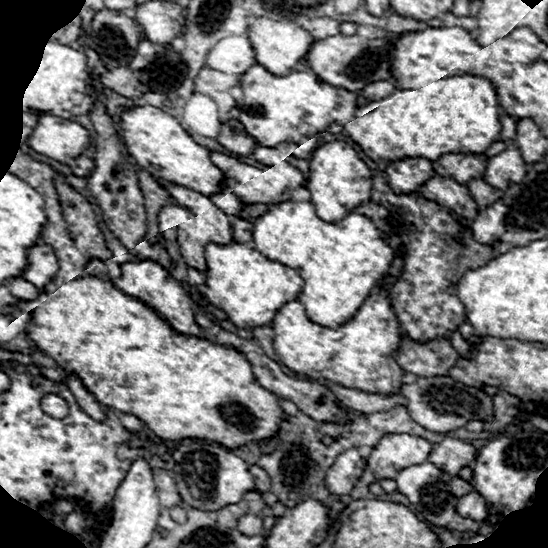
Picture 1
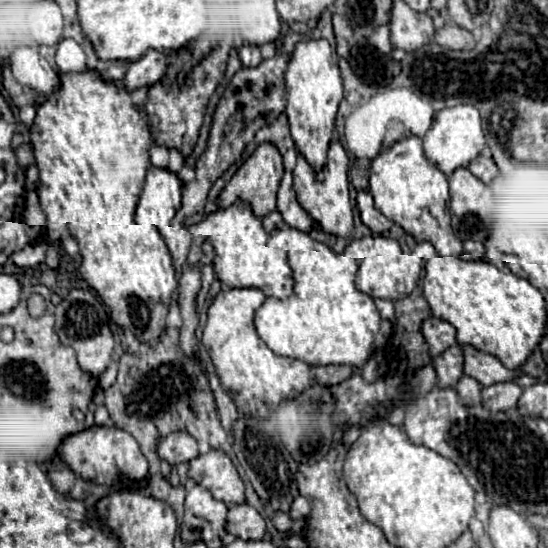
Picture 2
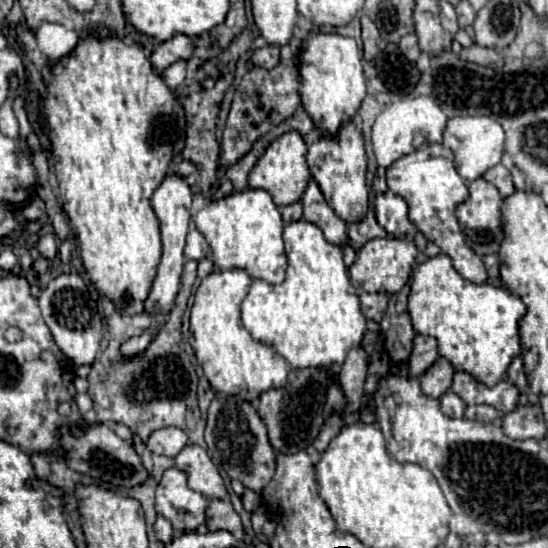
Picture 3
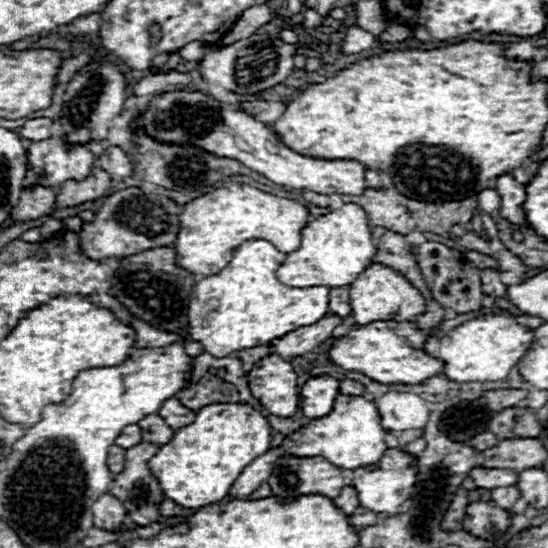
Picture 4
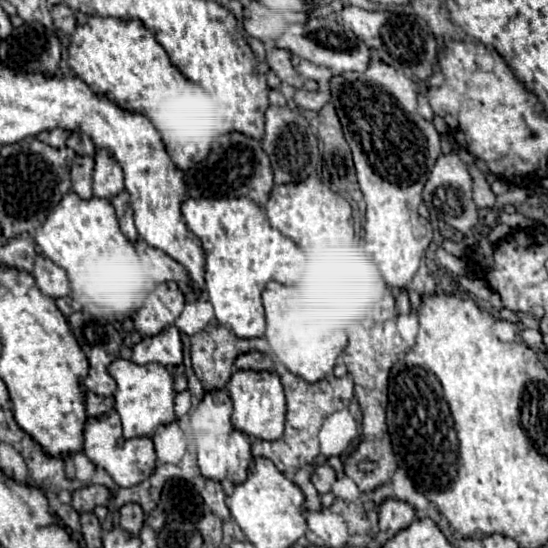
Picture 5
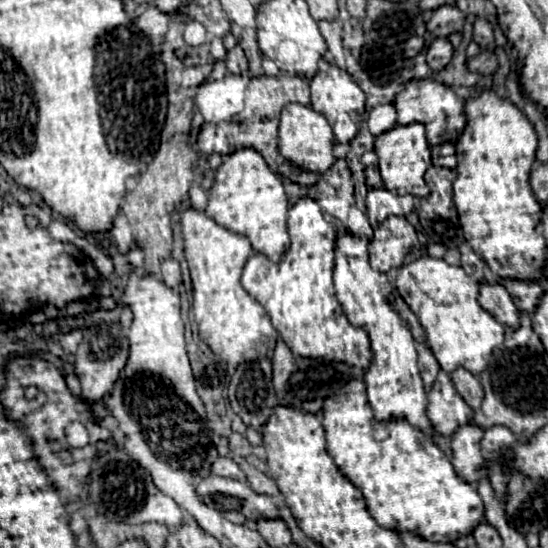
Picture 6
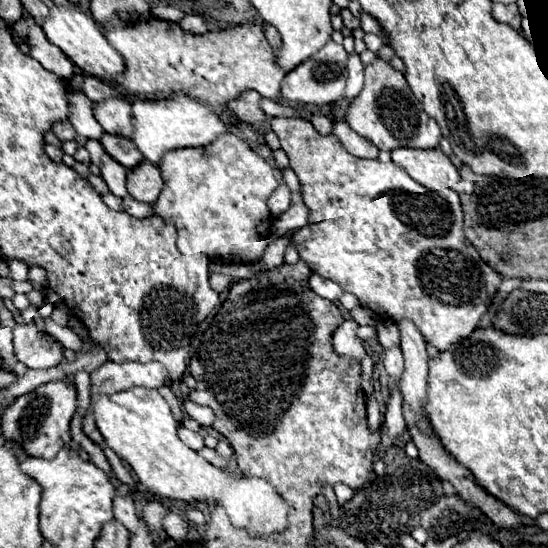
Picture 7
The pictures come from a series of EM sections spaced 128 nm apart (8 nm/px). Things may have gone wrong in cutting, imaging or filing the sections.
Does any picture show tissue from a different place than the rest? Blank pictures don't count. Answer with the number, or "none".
7

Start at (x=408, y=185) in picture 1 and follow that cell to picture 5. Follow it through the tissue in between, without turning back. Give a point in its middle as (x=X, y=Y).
(x=108, y=183)

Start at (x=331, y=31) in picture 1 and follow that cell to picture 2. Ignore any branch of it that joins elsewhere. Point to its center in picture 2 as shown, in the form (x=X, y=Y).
(x=482, y=168)

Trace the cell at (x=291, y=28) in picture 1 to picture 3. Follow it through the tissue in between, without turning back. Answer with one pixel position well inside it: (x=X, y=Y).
(x=478, y=143)

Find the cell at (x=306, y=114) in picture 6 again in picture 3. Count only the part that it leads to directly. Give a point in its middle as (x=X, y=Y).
(x=283, y=170)

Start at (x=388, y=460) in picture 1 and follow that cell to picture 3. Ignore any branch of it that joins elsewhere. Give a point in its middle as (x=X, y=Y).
(x=204, y=475)

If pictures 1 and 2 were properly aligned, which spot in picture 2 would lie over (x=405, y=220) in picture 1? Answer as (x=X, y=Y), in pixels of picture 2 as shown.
(x=397, y=349)

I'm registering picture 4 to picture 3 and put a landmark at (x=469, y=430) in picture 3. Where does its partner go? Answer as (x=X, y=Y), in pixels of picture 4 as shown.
(x=108, y=451)

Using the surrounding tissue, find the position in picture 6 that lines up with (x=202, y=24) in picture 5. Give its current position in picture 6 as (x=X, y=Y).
(x=325, y=534)

